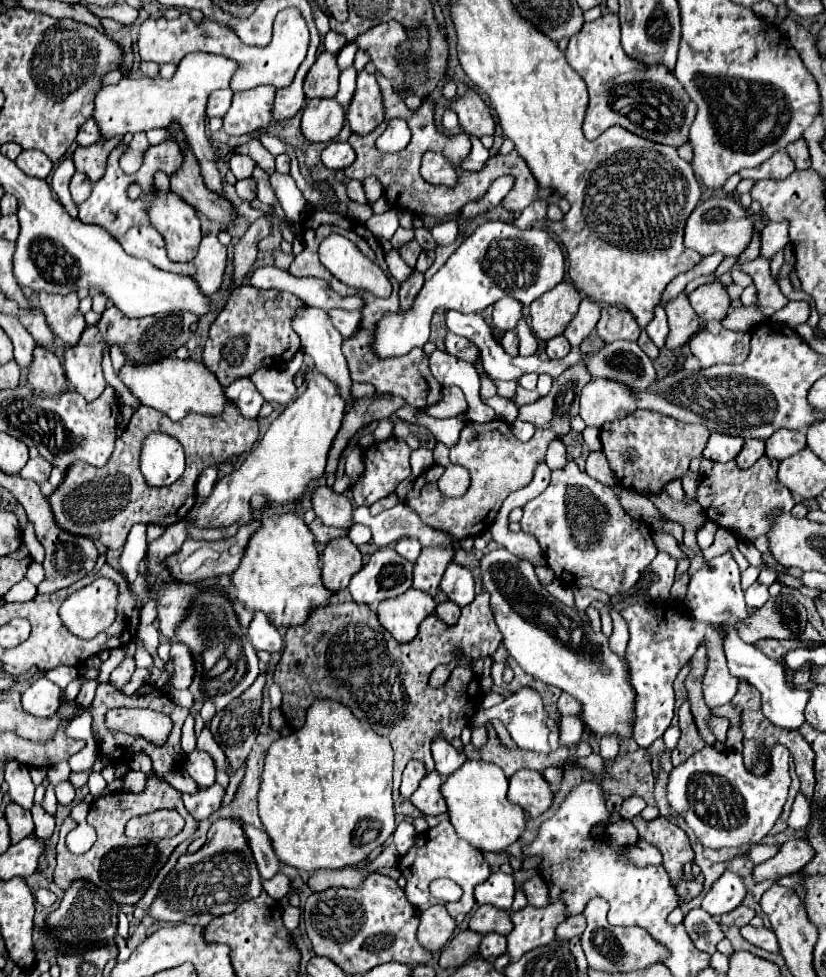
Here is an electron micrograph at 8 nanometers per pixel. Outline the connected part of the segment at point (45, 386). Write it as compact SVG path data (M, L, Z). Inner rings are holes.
M36 347L34 357L32 357L32 367L28 369L28 381L34 389L42 391L44 395L58 395L62 391L66 391L68 381L66 381L66 373L58 361L58 357L44 349L44 347Z

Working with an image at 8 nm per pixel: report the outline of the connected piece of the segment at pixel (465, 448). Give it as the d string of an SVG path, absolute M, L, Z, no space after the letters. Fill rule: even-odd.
M498 419L494 421L496 421L494 425L470 421L462 429L458 445L450 449L450 461L466 467L472 477L472 483L462 497L456 497L456 499L444 497L440 489L436 487L434 479L430 481L430 473L414 481L414 489L406 497L406 505L412 507L426 525L446 529L454 537L476 537L478 533L488 531L502 501L512 491L518 491L520 487L526 487L532 481L532 471L536 471L536 463L546 461L548 445L554 439L560 439L558 435L554 435L554 431L538 429L528 443L522 443L512 435L512 431L502 435L496 429L500 421ZM482 467L484 467L484 481L482 481Z

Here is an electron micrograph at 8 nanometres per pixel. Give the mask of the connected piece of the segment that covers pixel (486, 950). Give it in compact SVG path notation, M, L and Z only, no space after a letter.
M488 933L482 937L480 943L480 955L484 959L496 959L506 953L506 937L498 933Z

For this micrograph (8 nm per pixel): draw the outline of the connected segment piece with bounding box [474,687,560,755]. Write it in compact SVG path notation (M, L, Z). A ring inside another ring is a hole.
M530 687L520 689L518 693L514 693L514 697L508 697L506 701L502 701L496 707L482 709L480 713L476 713L474 721L480 719L480 723L486 725L486 721L492 719L492 717L498 717L506 725L506 729L508 729L510 737L514 739L514 743L524 751L534 751L534 753L548 755L548 753L552 753L560 747L560 741L558 741L560 739L560 729L558 729L556 721L548 717L548 713L544 709L544 703L542 703L542 697Z

